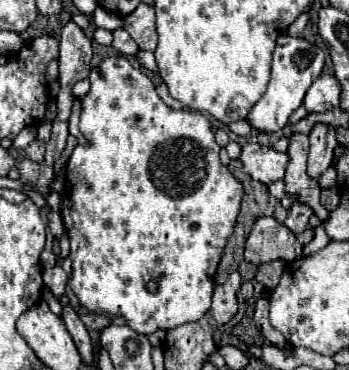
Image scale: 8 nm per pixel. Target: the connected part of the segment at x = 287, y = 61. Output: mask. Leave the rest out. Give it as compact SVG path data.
M281 35L277 39L277 47L273 51L273 67L271 67L271 79L267 85L265 95L251 107L249 111L249 125L261 133L277 133L289 123L289 115L303 103L303 97L311 83L321 75L321 69L325 65L325 53L301 39L301 37L289 37Z

